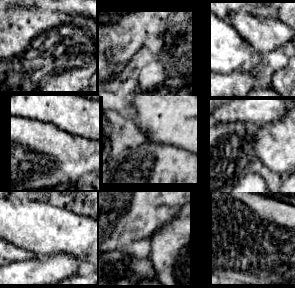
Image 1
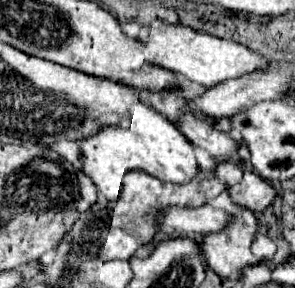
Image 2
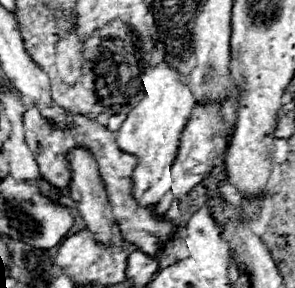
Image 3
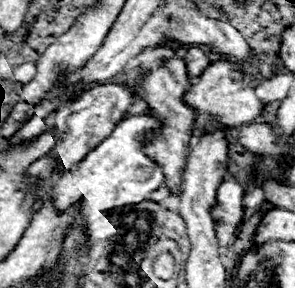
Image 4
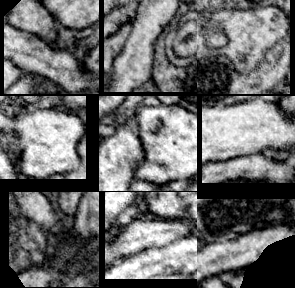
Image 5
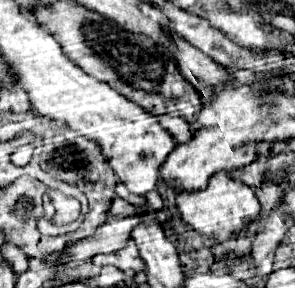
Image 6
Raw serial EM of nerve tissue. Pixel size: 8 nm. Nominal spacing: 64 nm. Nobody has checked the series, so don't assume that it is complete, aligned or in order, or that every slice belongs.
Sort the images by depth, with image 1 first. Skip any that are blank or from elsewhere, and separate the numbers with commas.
1, 2, 3, 4, 5, 6

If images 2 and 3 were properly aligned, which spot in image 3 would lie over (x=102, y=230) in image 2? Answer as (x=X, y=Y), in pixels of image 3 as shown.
(x=89, y=141)

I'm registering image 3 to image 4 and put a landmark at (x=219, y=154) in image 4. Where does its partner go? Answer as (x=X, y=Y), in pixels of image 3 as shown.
(x=78, y=193)

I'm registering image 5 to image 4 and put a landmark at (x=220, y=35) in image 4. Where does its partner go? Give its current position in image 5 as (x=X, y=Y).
(x=30, y=208)

